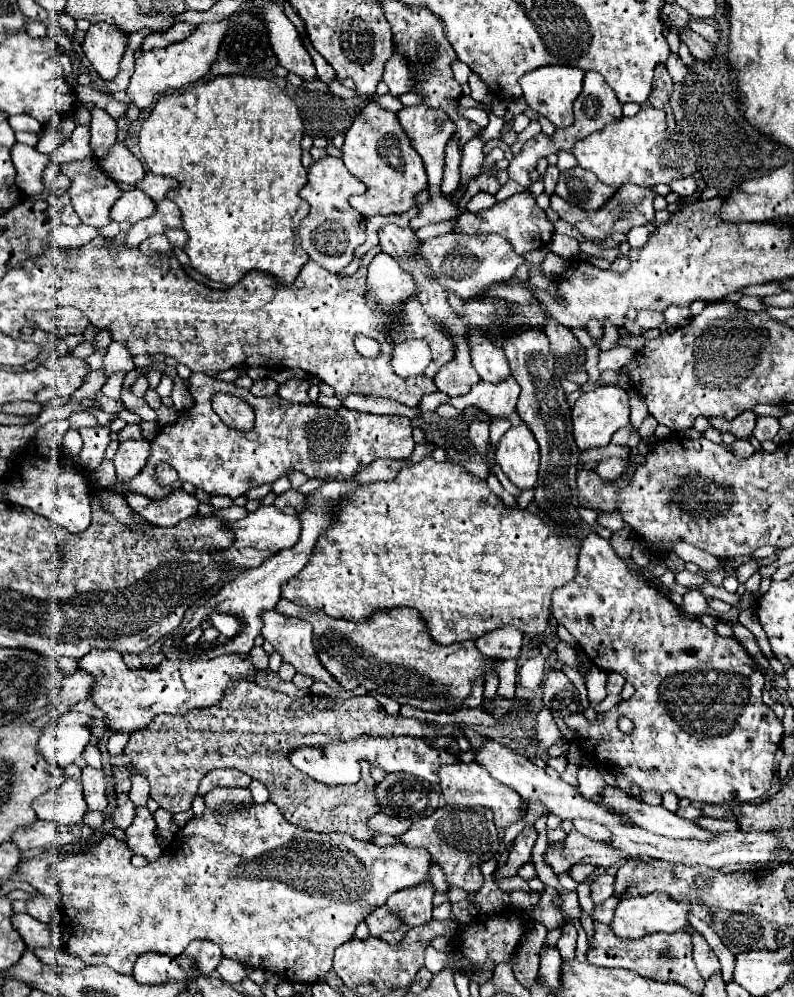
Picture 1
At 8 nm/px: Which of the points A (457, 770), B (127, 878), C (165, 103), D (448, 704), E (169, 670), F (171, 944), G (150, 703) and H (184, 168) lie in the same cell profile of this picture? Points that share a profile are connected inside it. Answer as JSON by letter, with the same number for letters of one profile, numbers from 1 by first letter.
{"A":1,"B":2,"C":3,"D":4,"E":5,"F":2,"G":5,"H":3}

